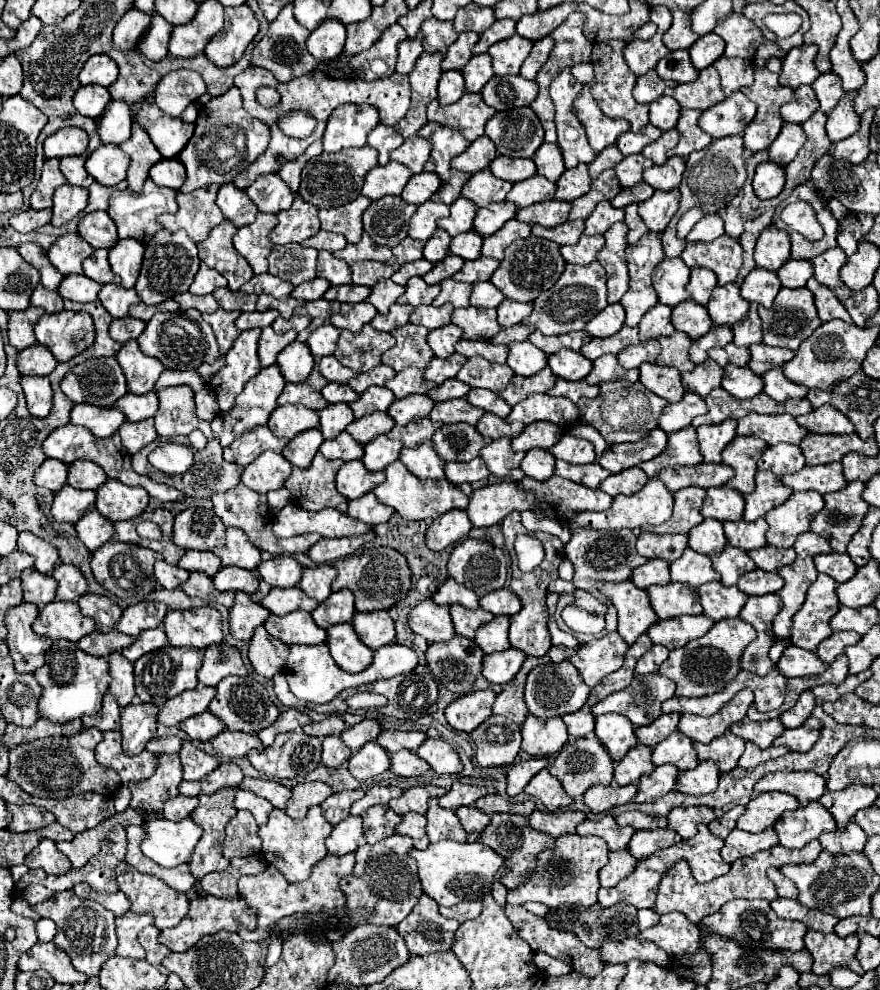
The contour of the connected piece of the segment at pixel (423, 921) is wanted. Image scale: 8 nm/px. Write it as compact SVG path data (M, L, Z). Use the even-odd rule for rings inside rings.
M422 896L414 910L396 926L406 940L410 954L424 956L432 952L450 950L460 922L448 920L438 912L438 904L430 896Z

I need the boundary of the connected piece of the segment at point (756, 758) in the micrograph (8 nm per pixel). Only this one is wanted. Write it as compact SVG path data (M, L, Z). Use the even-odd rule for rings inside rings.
M746 742L746 750L744 750L744 754L742 754L742 758L738 760L738 766L742 766L742 768L752 768L752 766L758 766L758 764L764 764L764 762L768 762L768 760L772 760L772 758L778 758L778 756L784 756L788 750L786 748L782 748L782 746L770 746L770 748L766 748L766 750L762 750L762 748L758 748L754 742Z

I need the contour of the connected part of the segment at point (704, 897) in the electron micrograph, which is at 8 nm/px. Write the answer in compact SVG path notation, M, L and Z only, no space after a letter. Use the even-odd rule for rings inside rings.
M818 840L808 842L800 850L788 850L788 848L782 848L782 846L774 846L770 850L762 850L762 852L756 852L752 856L736 860L732 864L732 870L726 876L714 878L712 882L706 882L706 884L700 884L700 882L694 880L694 876L690 874L690 868L688 868L686 862L678 862L676 866L672 866L662 876L662 882L660 882L660 888L658 888L658 900L656 900L654 910L658 914L668 914L668 912L676 910L676 912L682 912L690 922L698 924L704 916L718 912L726 902L736 900L736 898L748 898L748 900L762 898L762 900L772 902L776 898L776 888L770 882L770 878L766 876L766 870L772 868L772 866L782 868L786 864L808 864L808 862L814 862L820 852L822 852L822 846L820 846Z

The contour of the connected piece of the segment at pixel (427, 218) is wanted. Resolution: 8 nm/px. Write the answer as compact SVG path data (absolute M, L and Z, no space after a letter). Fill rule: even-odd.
M426 200L424 204L418 206L416 214L412 216L408 236L416 238L416 240L428 240L434 234L434 230L436 230L436 220L446 216L446 214L450 214L446 204Z

